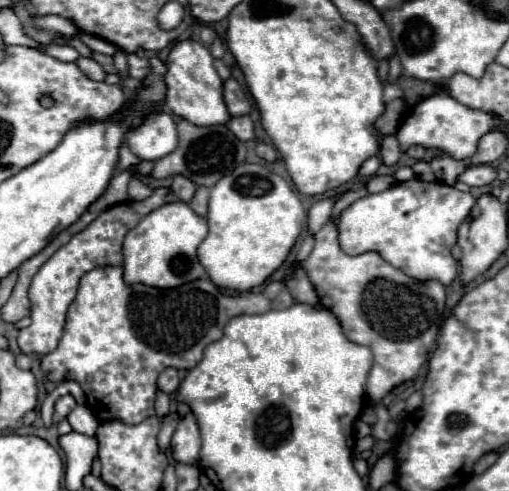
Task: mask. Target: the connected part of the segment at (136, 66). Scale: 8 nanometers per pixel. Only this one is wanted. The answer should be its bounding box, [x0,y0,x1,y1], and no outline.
[126,53,150,79]

